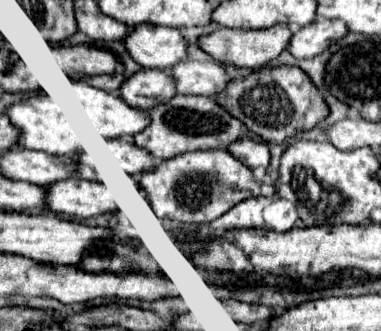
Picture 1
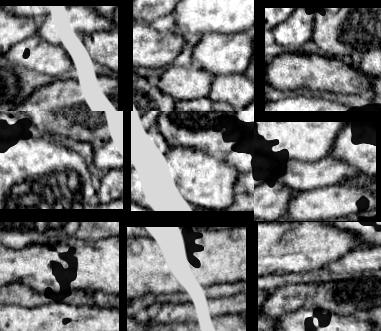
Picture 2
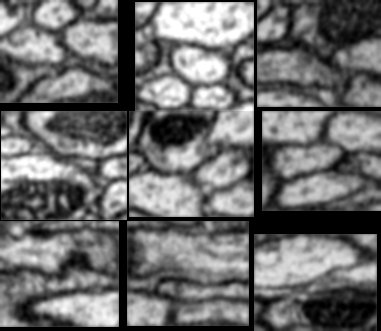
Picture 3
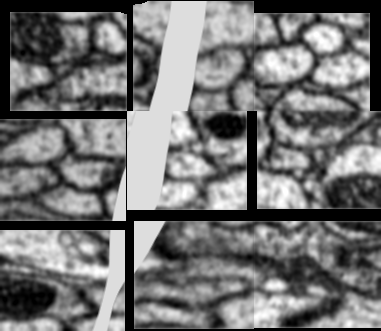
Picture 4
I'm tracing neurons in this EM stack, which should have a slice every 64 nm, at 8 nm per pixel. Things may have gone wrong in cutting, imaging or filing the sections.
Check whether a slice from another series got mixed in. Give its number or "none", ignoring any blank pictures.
none

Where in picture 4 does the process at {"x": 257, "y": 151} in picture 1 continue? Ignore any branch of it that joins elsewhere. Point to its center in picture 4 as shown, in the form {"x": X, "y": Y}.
{"x": 281, "y": 158}

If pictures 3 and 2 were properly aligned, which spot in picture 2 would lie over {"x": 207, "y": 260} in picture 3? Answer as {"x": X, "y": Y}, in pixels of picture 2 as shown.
{"x": 214, "y": 264}

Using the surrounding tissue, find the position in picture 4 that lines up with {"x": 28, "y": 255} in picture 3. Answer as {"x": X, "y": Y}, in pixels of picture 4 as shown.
{"x": 355, "y": 263}

